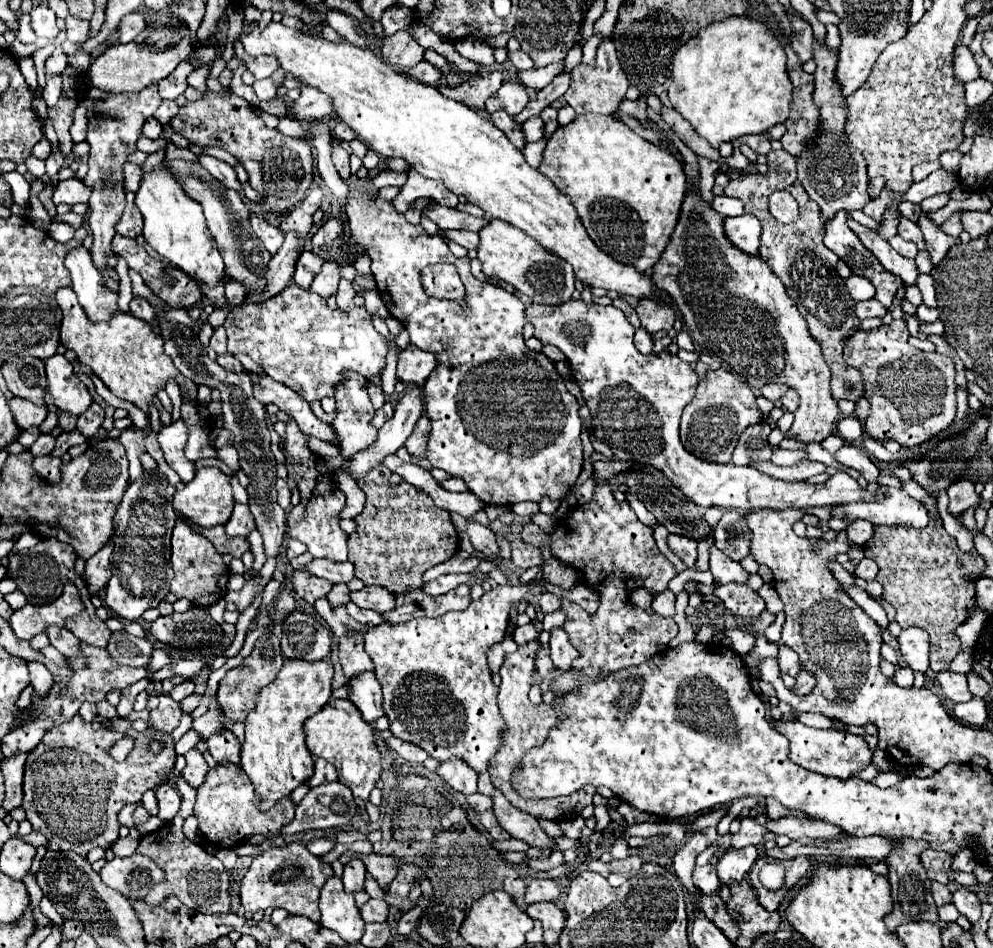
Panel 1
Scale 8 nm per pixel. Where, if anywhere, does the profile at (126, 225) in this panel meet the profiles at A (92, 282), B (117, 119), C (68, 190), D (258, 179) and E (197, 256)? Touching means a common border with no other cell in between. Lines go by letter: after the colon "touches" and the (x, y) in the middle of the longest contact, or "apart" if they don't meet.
A: apart
B: touches (122, 213)
C: apart
D: apart
E: touches (139, 211)

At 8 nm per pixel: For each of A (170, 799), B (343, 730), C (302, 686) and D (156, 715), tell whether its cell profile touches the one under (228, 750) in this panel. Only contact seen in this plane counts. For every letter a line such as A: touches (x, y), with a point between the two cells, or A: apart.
A: apart
B: apart
C: touches (239, 753)
D: apart

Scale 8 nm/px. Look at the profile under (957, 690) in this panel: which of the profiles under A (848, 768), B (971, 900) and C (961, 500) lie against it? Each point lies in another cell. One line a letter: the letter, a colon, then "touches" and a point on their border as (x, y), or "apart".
A: apart
B: apart
C: apart

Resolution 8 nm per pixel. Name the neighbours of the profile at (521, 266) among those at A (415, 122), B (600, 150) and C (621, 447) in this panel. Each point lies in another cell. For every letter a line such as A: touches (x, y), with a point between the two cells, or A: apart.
A: touches (537, 242)
B: apart
C: touches (551, 305)

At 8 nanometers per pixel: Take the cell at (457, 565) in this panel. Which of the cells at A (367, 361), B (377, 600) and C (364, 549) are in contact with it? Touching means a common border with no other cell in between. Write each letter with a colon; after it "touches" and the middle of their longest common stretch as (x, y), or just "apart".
A: apart
B: apart
C: touches (435, 566)

